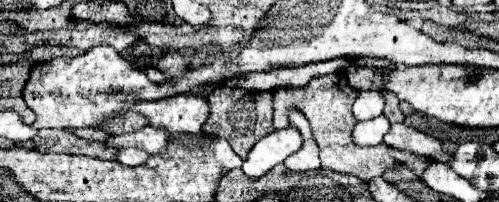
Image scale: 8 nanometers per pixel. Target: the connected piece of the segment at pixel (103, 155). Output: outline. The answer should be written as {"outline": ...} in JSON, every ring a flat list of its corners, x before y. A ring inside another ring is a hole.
{"outline":[[39,129,33,143,35,143,35,149,41,153,53,151,53,153,67,153,67,155,85,155,95,159,115,159,117,155,115,147,79,139,67,129]]}

